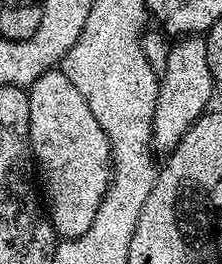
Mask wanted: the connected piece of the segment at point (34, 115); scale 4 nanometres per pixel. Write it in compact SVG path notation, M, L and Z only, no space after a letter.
M59 68L47 69L38 75L33 85L27 86L26 92L30 99L30 143L34 169L38 174L48 219L56 228L57 238L77 237L90 227L112 180L112 147L106 131L102 131L98 119L94 119L94 111L90 111L86 99L82 99L82 91L78 91L78 87L74 87Z

